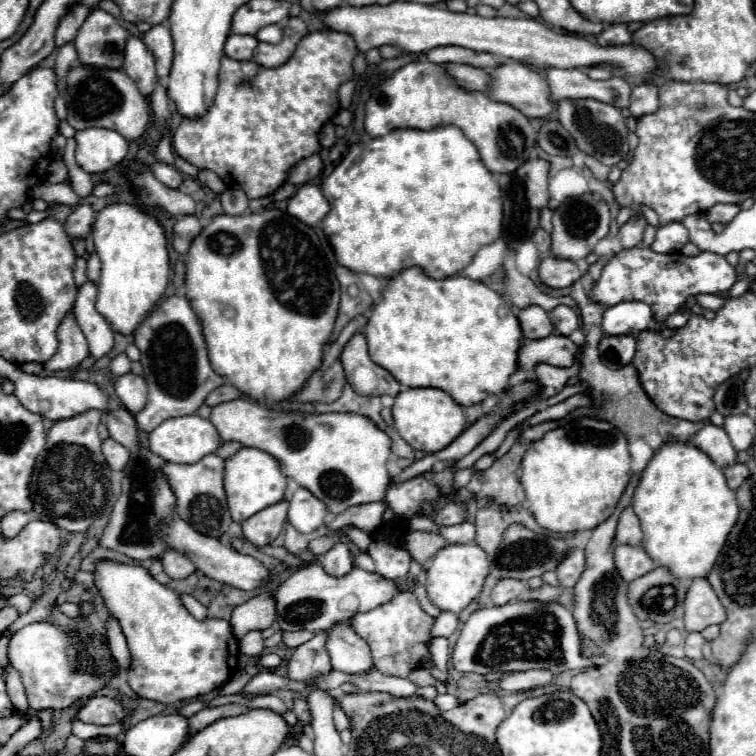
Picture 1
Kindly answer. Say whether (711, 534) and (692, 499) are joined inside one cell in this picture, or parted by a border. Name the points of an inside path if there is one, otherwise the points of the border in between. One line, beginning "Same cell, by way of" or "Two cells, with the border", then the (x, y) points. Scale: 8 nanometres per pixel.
Same cell, by way of (700, 517)

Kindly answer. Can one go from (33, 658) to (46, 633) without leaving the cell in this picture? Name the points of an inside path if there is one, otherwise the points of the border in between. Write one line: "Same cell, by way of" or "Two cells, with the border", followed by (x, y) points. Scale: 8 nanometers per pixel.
Same cell, by way of (36, 644)

